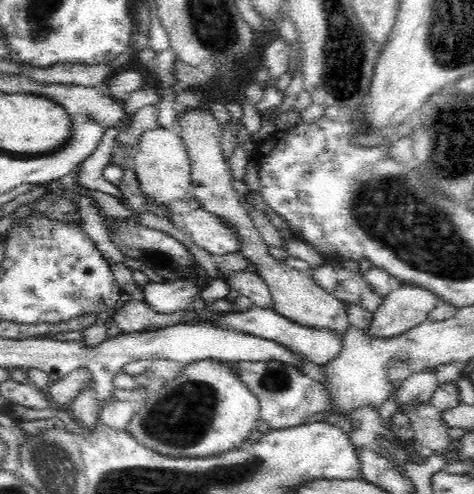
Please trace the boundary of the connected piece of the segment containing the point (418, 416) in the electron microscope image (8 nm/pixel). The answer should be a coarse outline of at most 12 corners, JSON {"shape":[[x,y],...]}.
{"shape":[[430,403],[406,405],[416,442],[435,452],[452,443],[441,410]]}

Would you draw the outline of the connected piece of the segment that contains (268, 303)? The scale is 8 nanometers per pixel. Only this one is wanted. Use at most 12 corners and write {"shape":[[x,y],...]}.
{"shape":[[248,270],[221,274],[253,306],[274,309],[270,287]]}

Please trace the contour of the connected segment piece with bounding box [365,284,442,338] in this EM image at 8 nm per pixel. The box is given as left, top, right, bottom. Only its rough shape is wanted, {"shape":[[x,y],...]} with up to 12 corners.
{"shape":[[402,284],[384,296],[365,333],[400,336],[428,319],[440,301]]}

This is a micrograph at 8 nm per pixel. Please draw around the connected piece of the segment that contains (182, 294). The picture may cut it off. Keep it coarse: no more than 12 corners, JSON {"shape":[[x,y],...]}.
{"shape":[[185,277],[148,281],[144,300],[156,312],[191,309],[201,289]]}

